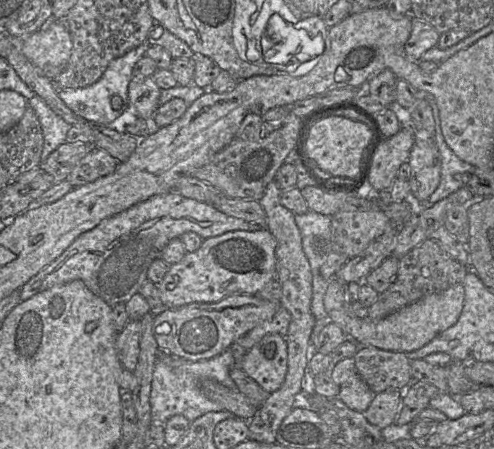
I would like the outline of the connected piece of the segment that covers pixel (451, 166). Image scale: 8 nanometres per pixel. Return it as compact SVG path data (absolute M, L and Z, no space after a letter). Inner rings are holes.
M426 93L426 100L433 114L435 121L434 140L441 158L440 182L436 190L427 200L428 205L435 204L450 194L464 187L467 182L467 175L474 173L475 167L461 160L447 145L440 125L440 117L437 103L432 95Z

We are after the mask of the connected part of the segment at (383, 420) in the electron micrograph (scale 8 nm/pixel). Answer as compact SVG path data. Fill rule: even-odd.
M388 389L375 394L371 404L364 411L364 416L380 429L394 425L401 408L402 391Z

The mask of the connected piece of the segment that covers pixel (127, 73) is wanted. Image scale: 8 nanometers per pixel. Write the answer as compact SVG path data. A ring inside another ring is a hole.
M144 43L122 57L113 60L101 78L90 86L76 89L57 89L58 96L74 113L90 123L109 125L129 108L128 87L133 79L133 68L144 56L148 44Z

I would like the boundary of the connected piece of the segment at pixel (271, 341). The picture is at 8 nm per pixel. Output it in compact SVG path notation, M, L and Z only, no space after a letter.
M277 333L265 335L246 352L241 369L268 393L278 390L288 370L286 337Z

